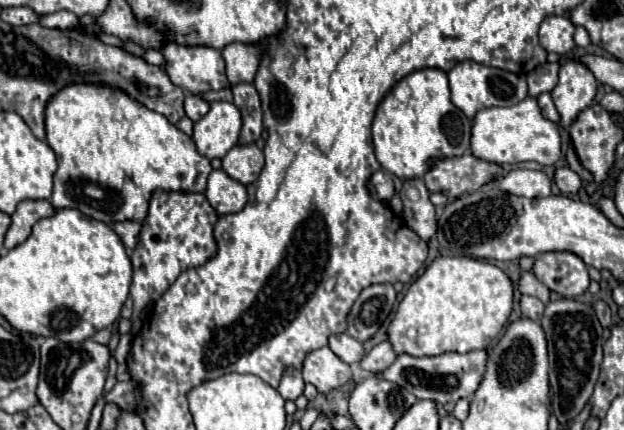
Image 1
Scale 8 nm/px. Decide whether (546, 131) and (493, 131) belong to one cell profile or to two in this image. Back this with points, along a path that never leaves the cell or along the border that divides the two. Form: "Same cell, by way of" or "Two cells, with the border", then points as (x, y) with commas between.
Same cell, by way of (501, 122)

